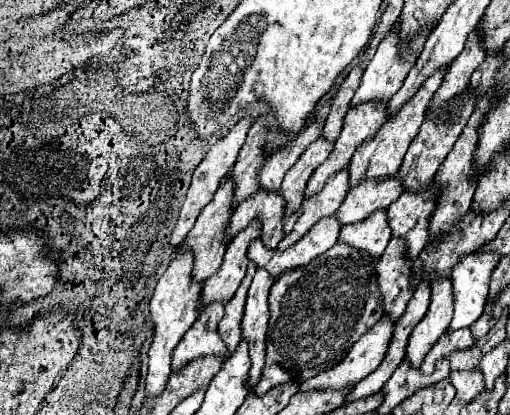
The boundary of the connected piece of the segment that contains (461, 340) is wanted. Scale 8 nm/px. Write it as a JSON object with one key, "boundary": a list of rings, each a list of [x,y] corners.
{"boundary":[[[468,327],[440,335],[440,339],[436,341],[436,345],[430,349],[430,353],[424,357],[424,361],[420,365],[422,373],[430,375],[434,371],[434,363],[438,357],[450,355],[450,351],[456,351],[456,349],[468,349],[470,345],[474,345],[474,341],[476,339],[472,337],[472,331]]]}

